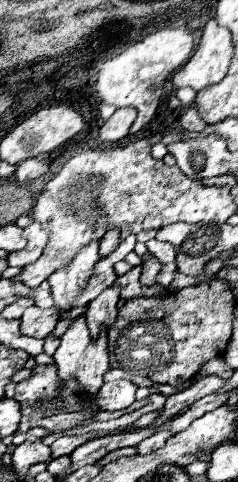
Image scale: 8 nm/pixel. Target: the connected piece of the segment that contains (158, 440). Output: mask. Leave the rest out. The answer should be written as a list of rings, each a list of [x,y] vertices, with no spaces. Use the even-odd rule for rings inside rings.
[[[157,431],[157,433],[153,433],[151,437],[147,437],[145,441],[141,441],[141,443],[137,445],[137,449],[139,449],[139,453],[151,453],[151,451],[159,449],[169,437],[171,437],[169,431]]]

